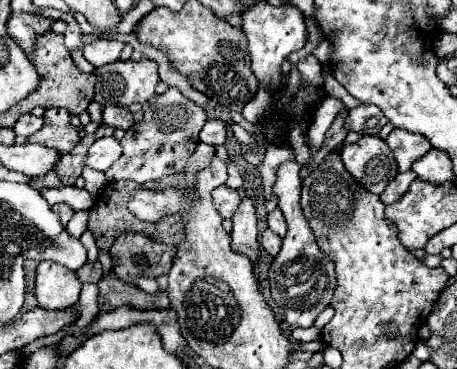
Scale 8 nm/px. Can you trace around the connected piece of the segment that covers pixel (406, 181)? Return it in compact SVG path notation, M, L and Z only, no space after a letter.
M406 171L406 173L398 173L386 187L386 191L380 195L380 199L384 199L386 205L390 203L396 203L410 187L410 183L416 179L416 175L412 175L412 171Z

